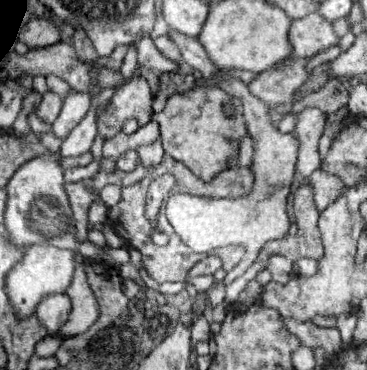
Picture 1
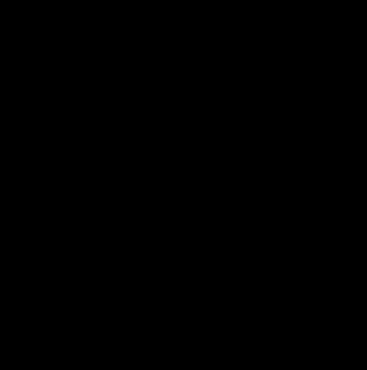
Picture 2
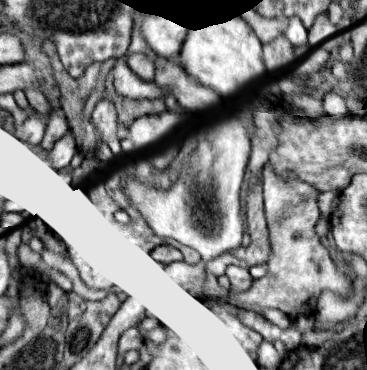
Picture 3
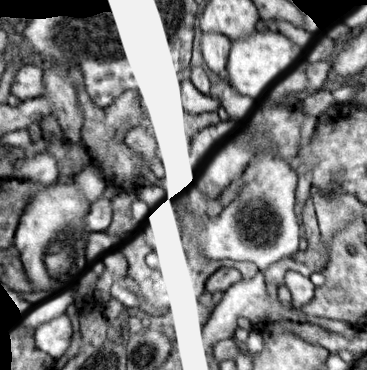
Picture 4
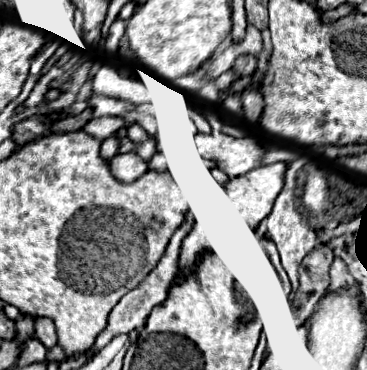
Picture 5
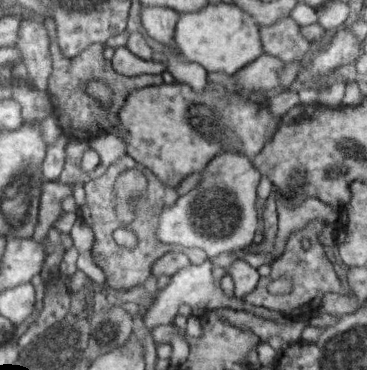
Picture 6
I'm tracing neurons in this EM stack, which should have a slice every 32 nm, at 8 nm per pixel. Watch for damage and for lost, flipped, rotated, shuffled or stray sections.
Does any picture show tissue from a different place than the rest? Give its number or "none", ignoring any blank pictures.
5

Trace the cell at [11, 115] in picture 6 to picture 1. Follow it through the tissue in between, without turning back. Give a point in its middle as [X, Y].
[50, 109]

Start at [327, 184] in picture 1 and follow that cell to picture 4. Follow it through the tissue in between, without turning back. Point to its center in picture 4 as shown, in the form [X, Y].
[331, 213]

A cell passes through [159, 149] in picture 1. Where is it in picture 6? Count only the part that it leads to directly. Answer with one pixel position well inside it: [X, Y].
[110, 147]

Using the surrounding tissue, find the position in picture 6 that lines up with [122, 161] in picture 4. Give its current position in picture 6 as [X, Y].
[80, 109]

